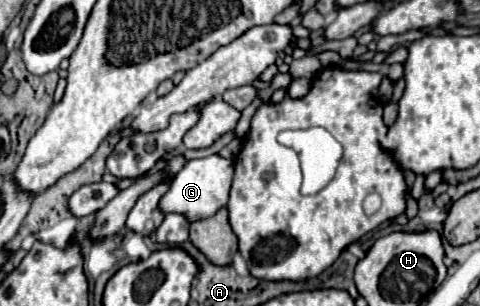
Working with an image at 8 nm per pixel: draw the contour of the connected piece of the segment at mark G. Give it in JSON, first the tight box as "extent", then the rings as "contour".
{"extent":[159,155,233,221],"contour":[[[219,155],[193,159],[181,169],[181,173],[177,173],[177,177],[173,177],[171,187],[161,199],[159,207],[163,213],[183,213],[187,215],[189,221],[211,217],[217,209],[227,205],[231,179],[233,179],[233,161],[223,159]]]}

